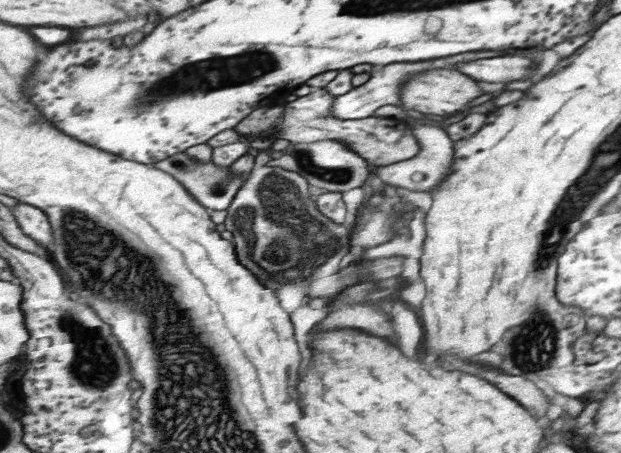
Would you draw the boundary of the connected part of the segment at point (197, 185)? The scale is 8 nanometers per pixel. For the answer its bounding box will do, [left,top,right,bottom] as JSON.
[155,152,251,211]

